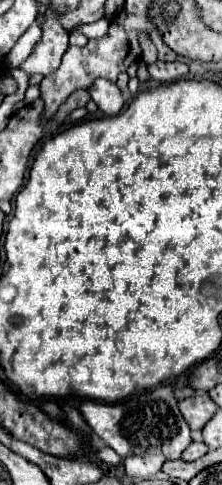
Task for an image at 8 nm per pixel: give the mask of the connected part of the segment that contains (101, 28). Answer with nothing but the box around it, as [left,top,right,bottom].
[74,18,110,39]

